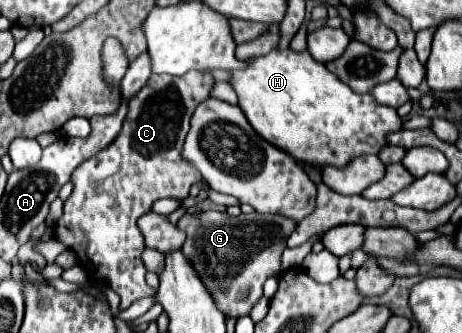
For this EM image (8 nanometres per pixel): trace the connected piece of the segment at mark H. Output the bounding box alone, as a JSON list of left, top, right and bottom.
[231,49,403,169]

